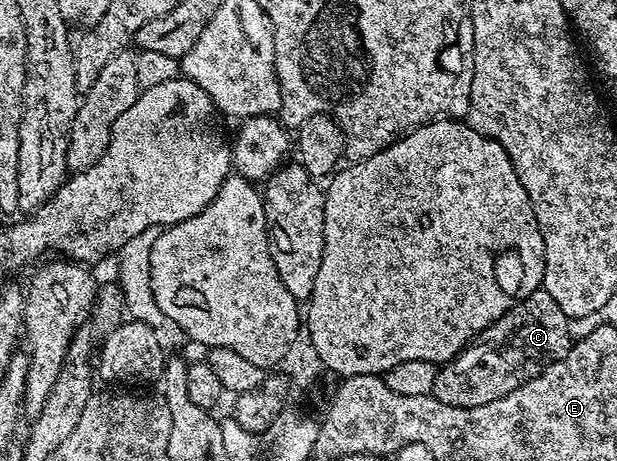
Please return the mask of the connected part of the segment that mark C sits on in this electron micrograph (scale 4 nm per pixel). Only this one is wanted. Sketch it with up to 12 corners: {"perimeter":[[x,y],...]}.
{"perimeter":[[542,287],[444,362],[431,394],[479,407],[563,359]]}

